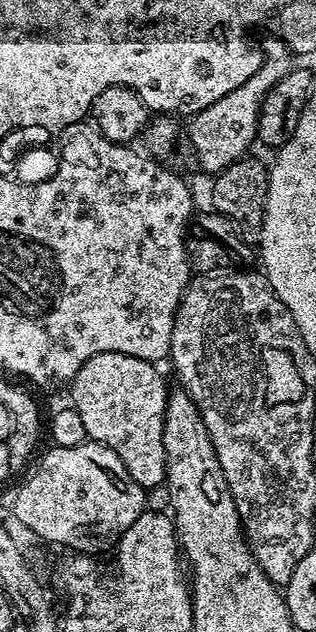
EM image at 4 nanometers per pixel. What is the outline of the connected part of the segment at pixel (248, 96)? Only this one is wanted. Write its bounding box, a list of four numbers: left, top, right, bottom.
[185,37,293,173]

